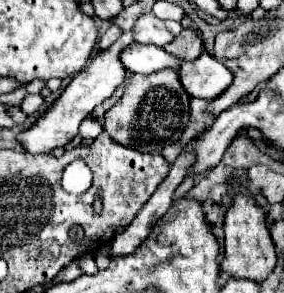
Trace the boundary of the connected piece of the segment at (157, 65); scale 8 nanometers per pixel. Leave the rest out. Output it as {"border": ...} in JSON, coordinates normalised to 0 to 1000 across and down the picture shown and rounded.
{"border":[[[468,143],[454,150],[454,164],[426,171],[426,212],[454,246],[539,253],[574,232],[630,232],[644,205],[623,191],[595,191],[588,177],[574,177],[539,150]]]}

